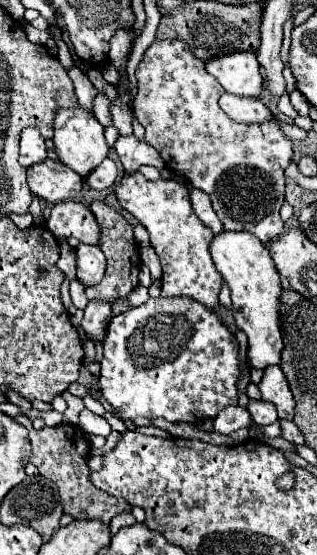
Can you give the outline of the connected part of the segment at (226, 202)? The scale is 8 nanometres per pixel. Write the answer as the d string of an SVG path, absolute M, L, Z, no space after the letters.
M156 39L156 41L146 49L146 53L144 53L144 57L142 57L140 65L138 65L136 79L138 79L138 95L136 95L136 99L134 99L134 115L136 115L136 119L140 121L140 125L146 129L146 135L144 135L146 141L160 153L160 157L162 157L164 163L166 163L166 167L168 167L170 171L174 171L176 175L182 175L182 177L188 181L190 187L200 189L200 191L204 191L204 193L210 197L212 207L214 207L218 219L224 223L224 229L226 229L226 231L248 231L248 233L256 235L262 243L268 243L268 241L280 237L282 231L284 231L284 221L280 219L280 207L282 207L282 203L284 203L284 171L286 171L286 167L290 165L292 155L294 155L294 151L292 151L292 141L282 133L280 123L278 123L274 117L272 117L270 121L254 123L254 125L250 125L250 123L238 123L238 121L230 119L230 117L220 109L220 105L217 104L220 95L225 91L224 88L214 77L210 77L210 75L206 73L204 63L198 61L198 57L194 57L194 53L190 51L190 47L188 47L184 41L180 41L180 39L172 39L172 41L170 41L170 39Z

